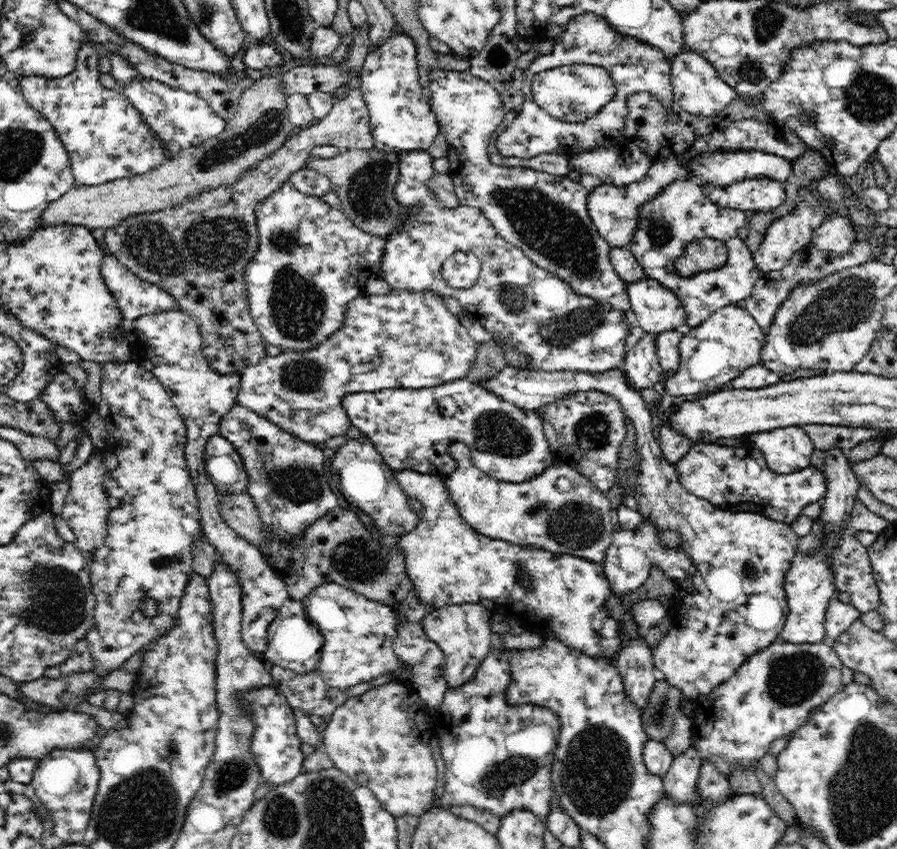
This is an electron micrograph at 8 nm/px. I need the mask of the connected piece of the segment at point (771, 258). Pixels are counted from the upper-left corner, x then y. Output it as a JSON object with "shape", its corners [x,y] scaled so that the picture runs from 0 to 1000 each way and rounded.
{"shape":[[[894,221],[894,224],[892,224],[892,229],[890,229],[890,238],[887,238],[885,250],[863,258],[858,261],[856,269],[854,269],[851,285],[839,298],[843,314],[851,323],[858,322],[860,319],[872,318],[890,294],[894,294],[896,290],[903,287],[904,277],[907,276],[907,271],[919,261],[919,254],[921,254],[921,252],[923,252],[923,250],[921,250],[921,245],[919,245],[916,240],[907,238],[907,236],[905,236],[905,231]]]}

